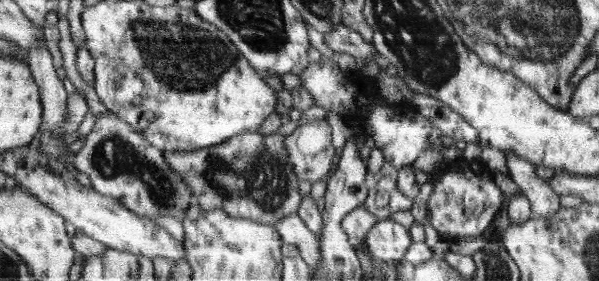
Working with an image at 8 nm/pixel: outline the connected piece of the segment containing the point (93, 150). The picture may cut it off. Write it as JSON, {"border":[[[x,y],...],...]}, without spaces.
{"border":[[[106,111],[101,114],[85,139],[86,143],[75,156],[73,166],[76,170],[88,175],[93,189],[101,195],[112,196],[130,211],[151,220],[161,215],[183,220],[187,211],[195,203],[193,188],[188,187],[187,181],[184,181],[178,173],[172,171],[172,167],[164,157],[164,152],[151,145],[150,141],[144,138],[144,135],[136,132],[130,123],[118,118],[118,115],[114,114],[114,112]]]}

